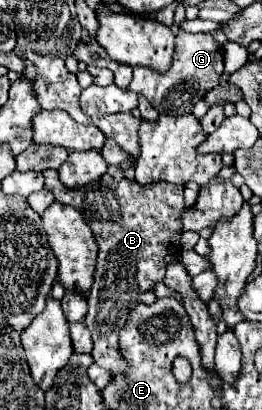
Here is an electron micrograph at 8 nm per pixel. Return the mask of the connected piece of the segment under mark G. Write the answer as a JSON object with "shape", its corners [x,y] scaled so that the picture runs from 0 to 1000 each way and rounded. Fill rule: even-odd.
{"shape":[[[687,68],[672,83],[672,112],[649,171],[588,176],[580,166],[557,161],[511,161],[511,195],[496,200],[489,220],[557,234],[557,244],[611,278],[687,283],[733,273],[740,254],[771,244],[794,220],[832,210],[832,190],[847,176],[855,176],[855,132],[824,93],[809,83],[733,83]]]}

